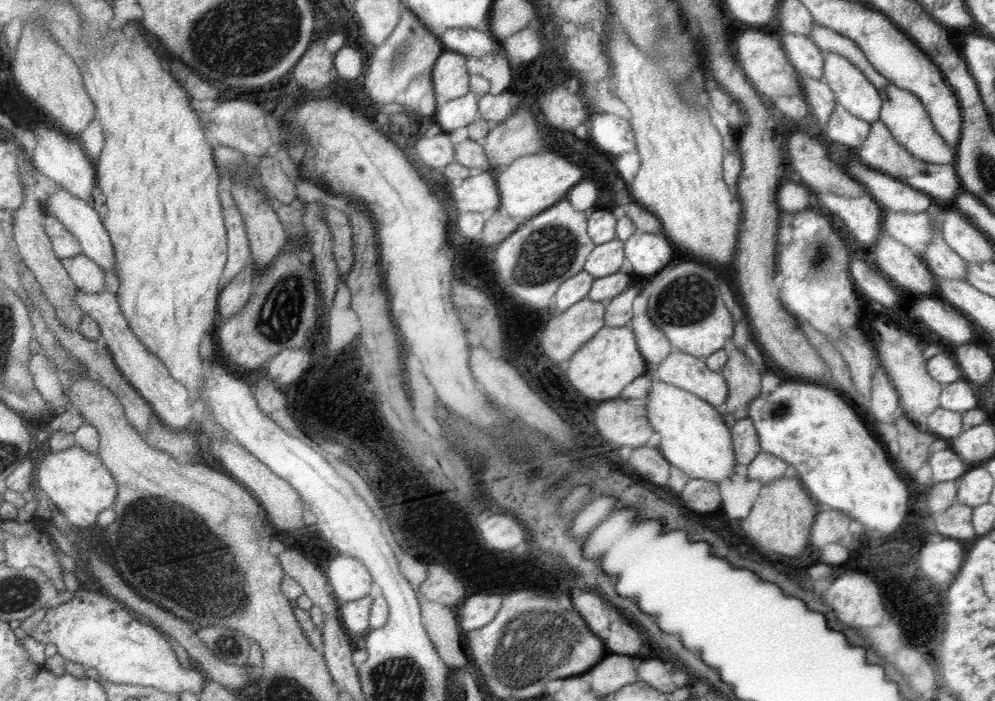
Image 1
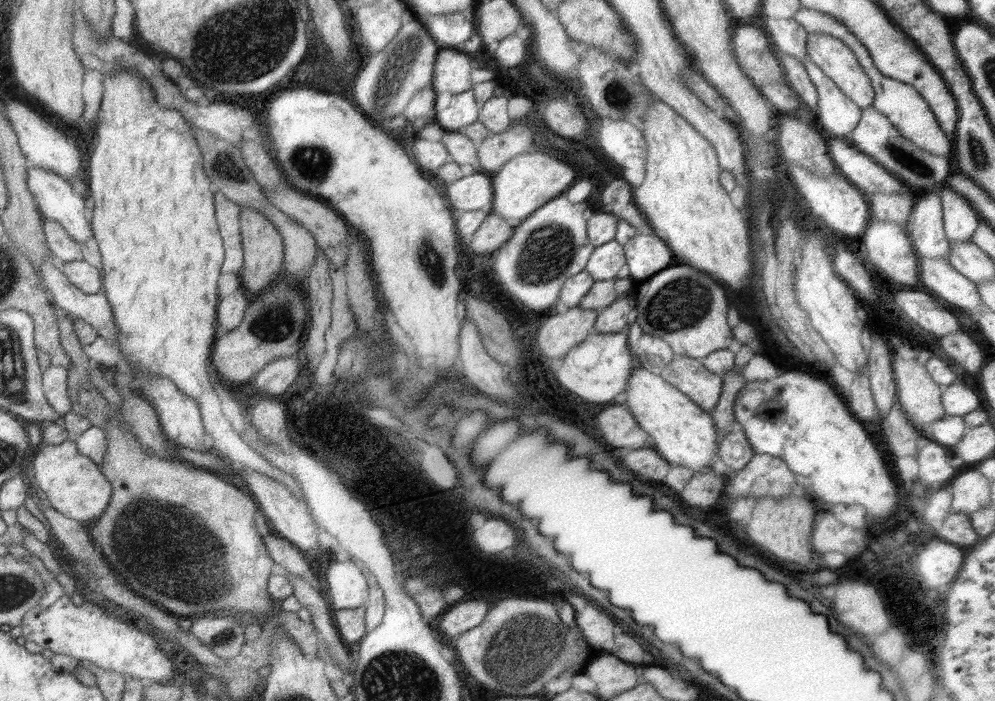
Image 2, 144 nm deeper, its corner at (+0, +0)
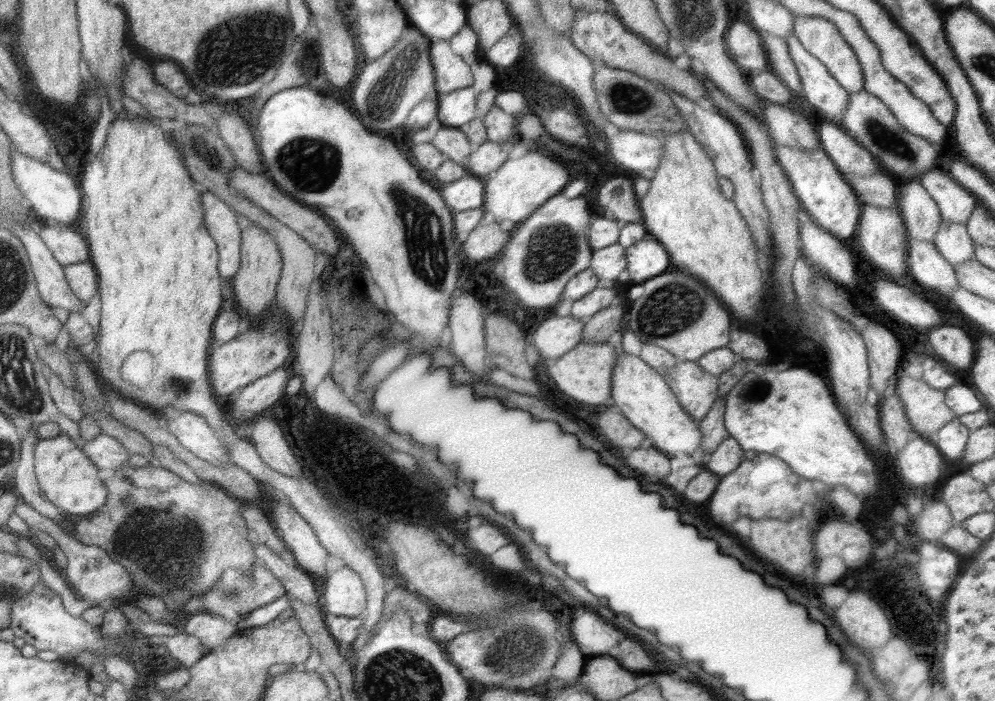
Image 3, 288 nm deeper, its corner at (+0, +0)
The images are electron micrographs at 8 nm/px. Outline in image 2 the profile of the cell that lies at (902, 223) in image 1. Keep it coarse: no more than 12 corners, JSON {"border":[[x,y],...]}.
{"border":[[867,194],[871,214],[907,226],[913,198]]}

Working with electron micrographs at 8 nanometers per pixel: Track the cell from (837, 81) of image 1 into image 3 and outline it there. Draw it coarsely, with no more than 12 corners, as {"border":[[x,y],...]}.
{"border":[[793,16],[793,36],[849,94],[863,90],[857,56],[827,18]]}

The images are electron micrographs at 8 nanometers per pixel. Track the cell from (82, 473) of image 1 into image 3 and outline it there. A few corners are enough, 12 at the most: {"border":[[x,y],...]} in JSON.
{"border":[[65,434],[39,440],[35,476],[75,520],[103,510],[103,472]]}

